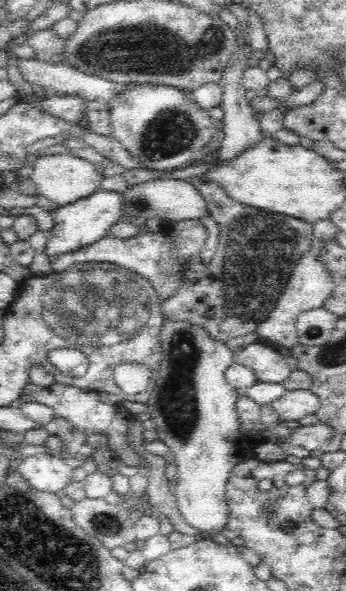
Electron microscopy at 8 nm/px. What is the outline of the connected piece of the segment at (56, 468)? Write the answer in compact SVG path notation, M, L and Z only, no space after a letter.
M40 453L24 457L17 471L33 489L56 494L71 483L73 469L66 462L48 453Z

